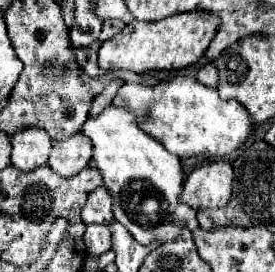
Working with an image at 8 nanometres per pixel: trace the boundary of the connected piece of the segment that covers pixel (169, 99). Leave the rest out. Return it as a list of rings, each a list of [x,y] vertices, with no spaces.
[[[174,77],[154,85],[124,83],[112,105],[132,111],[136,123],[164,143],[164,147],[174,155],[230,159],[230,155],[250,137],[252,129],[252,121],[238,101],[220,99],[214,87],[206,87],[194,77]]]

